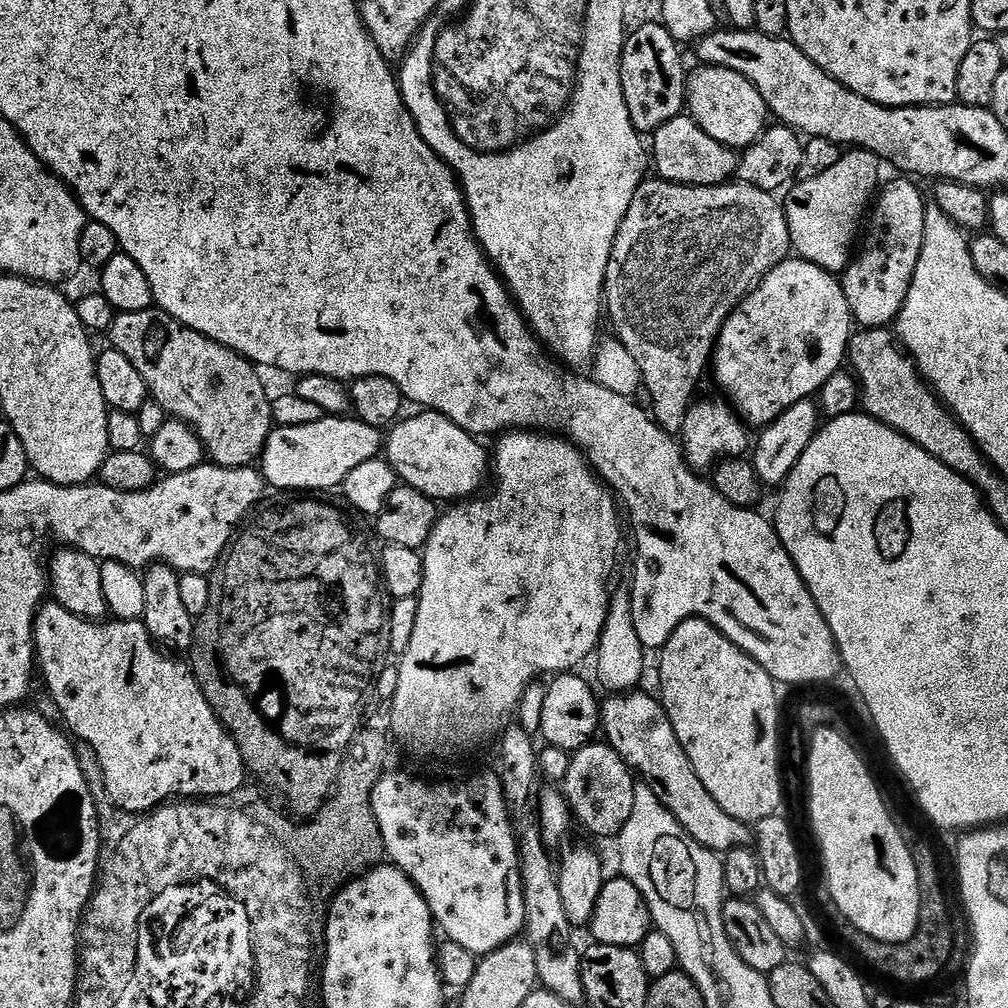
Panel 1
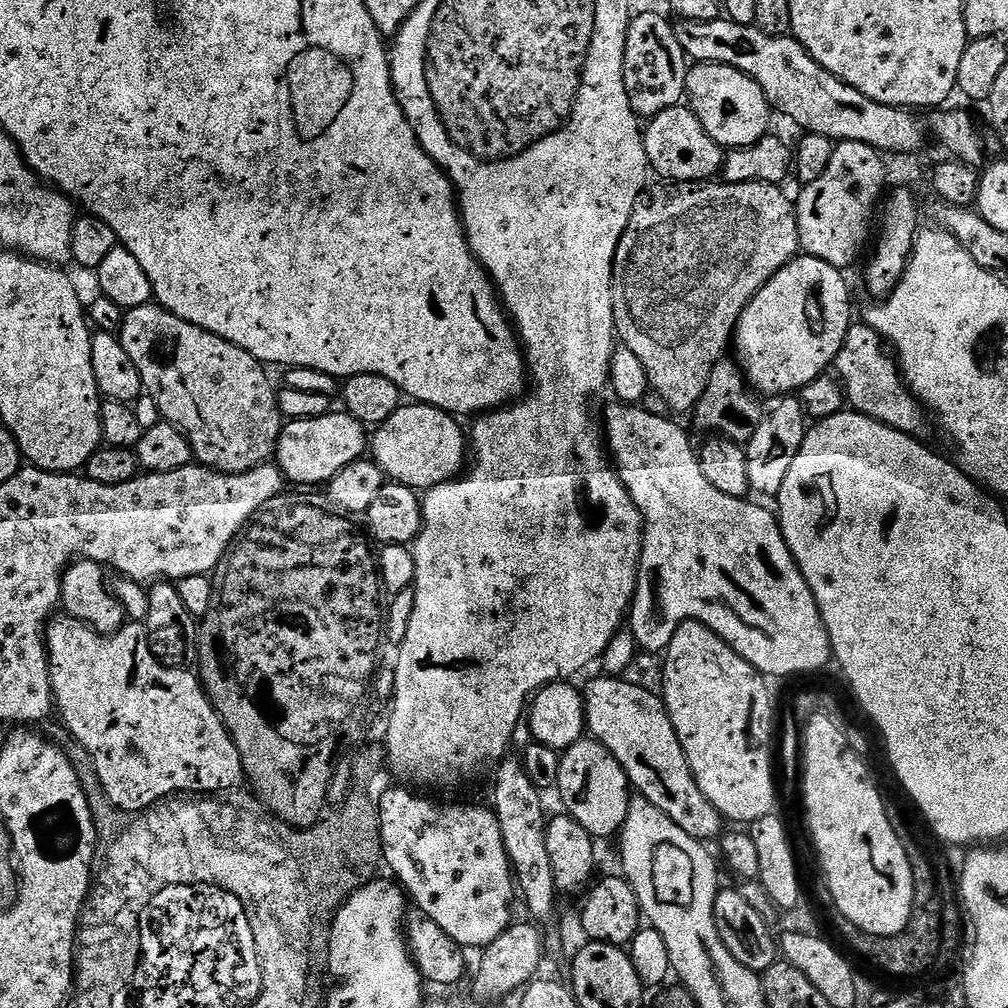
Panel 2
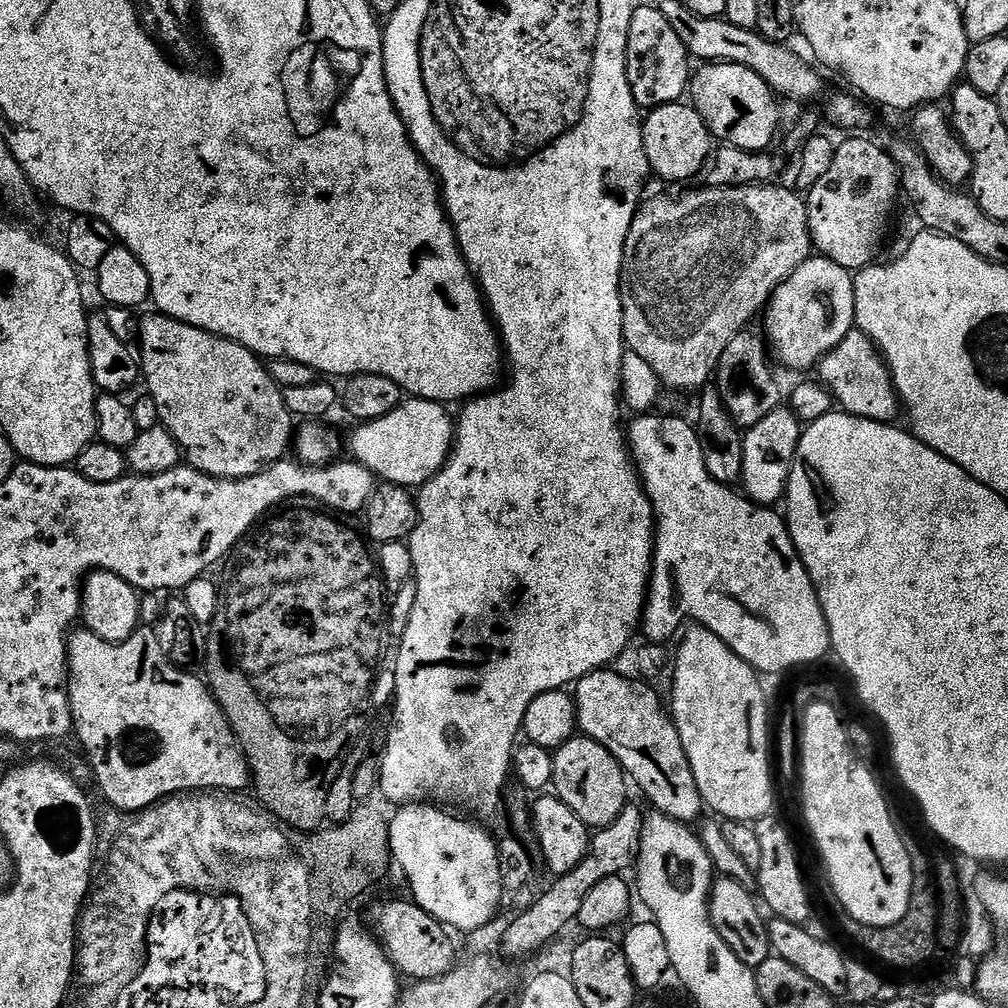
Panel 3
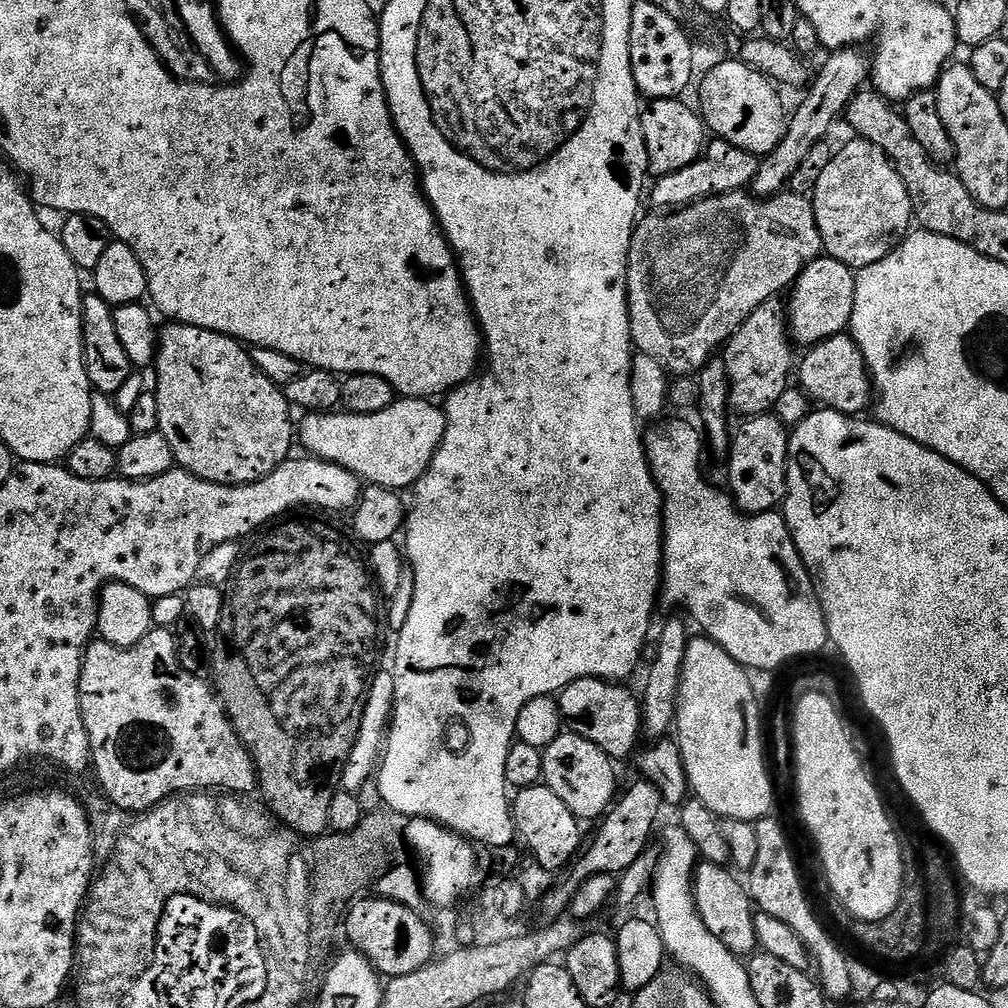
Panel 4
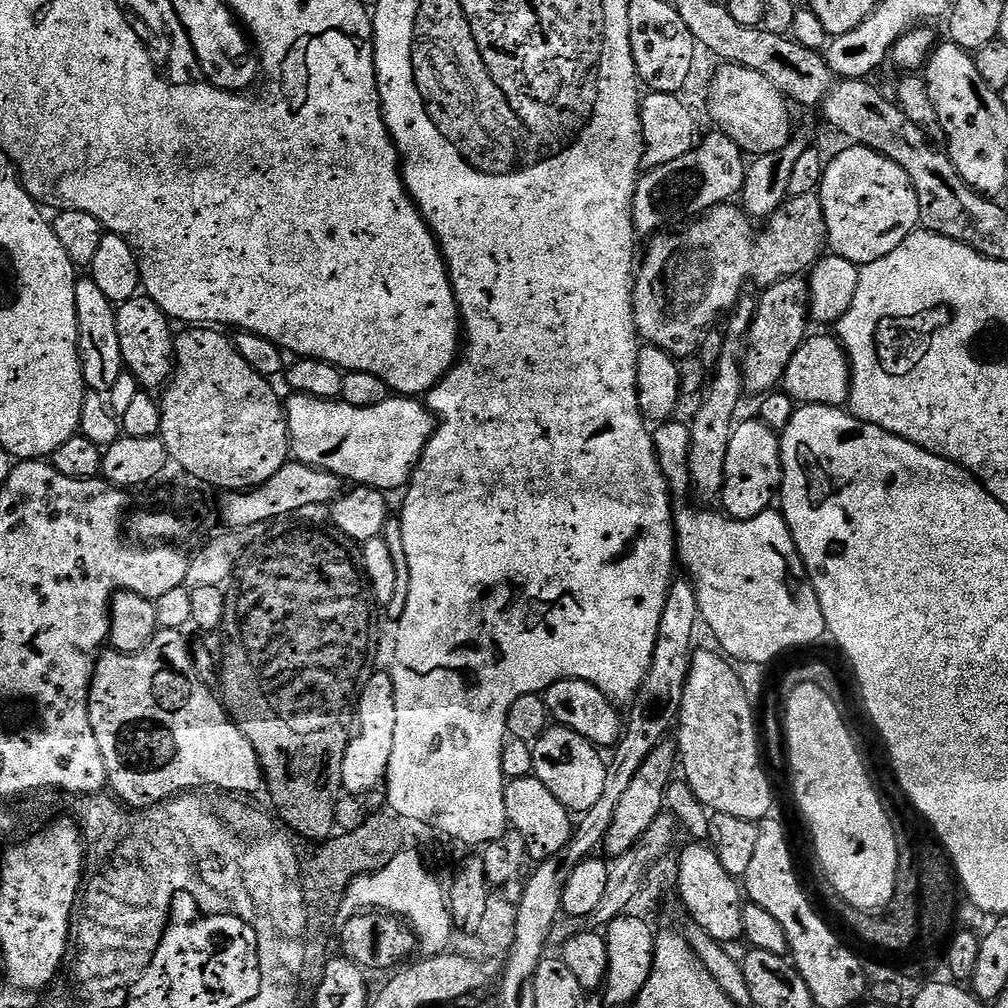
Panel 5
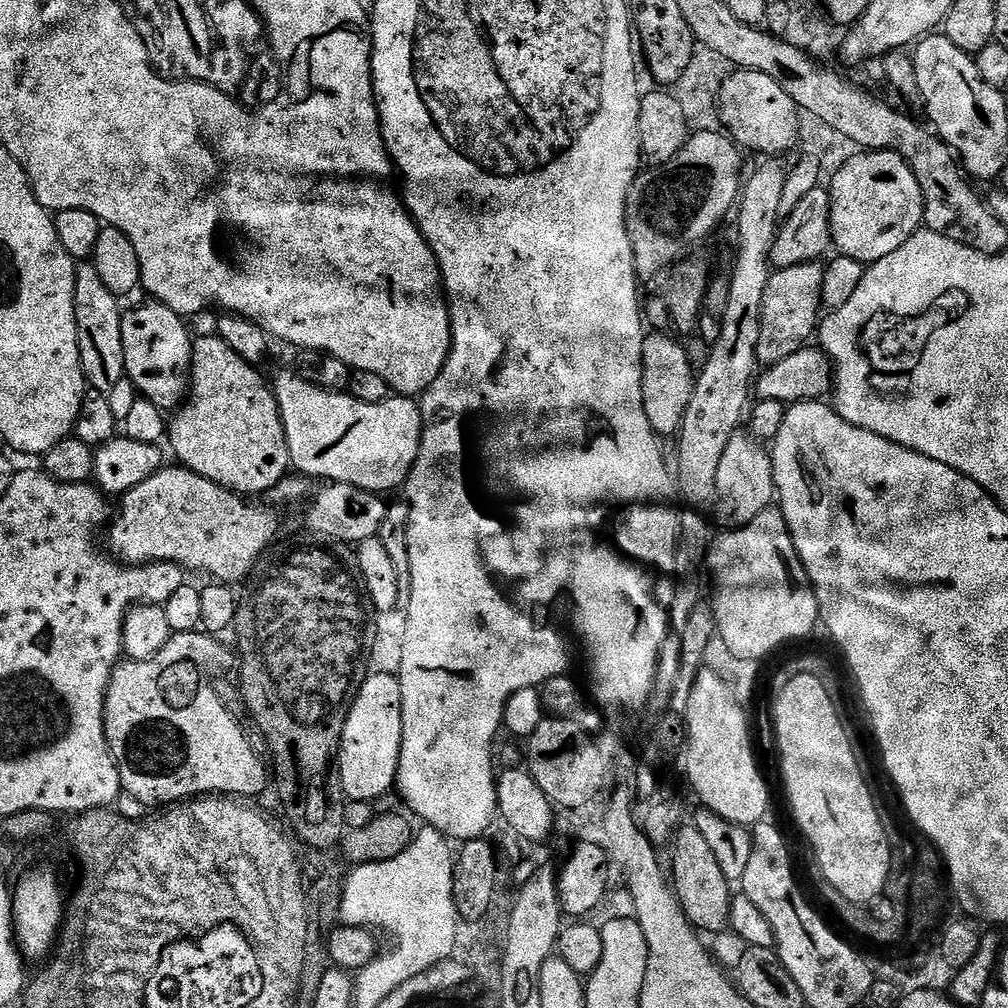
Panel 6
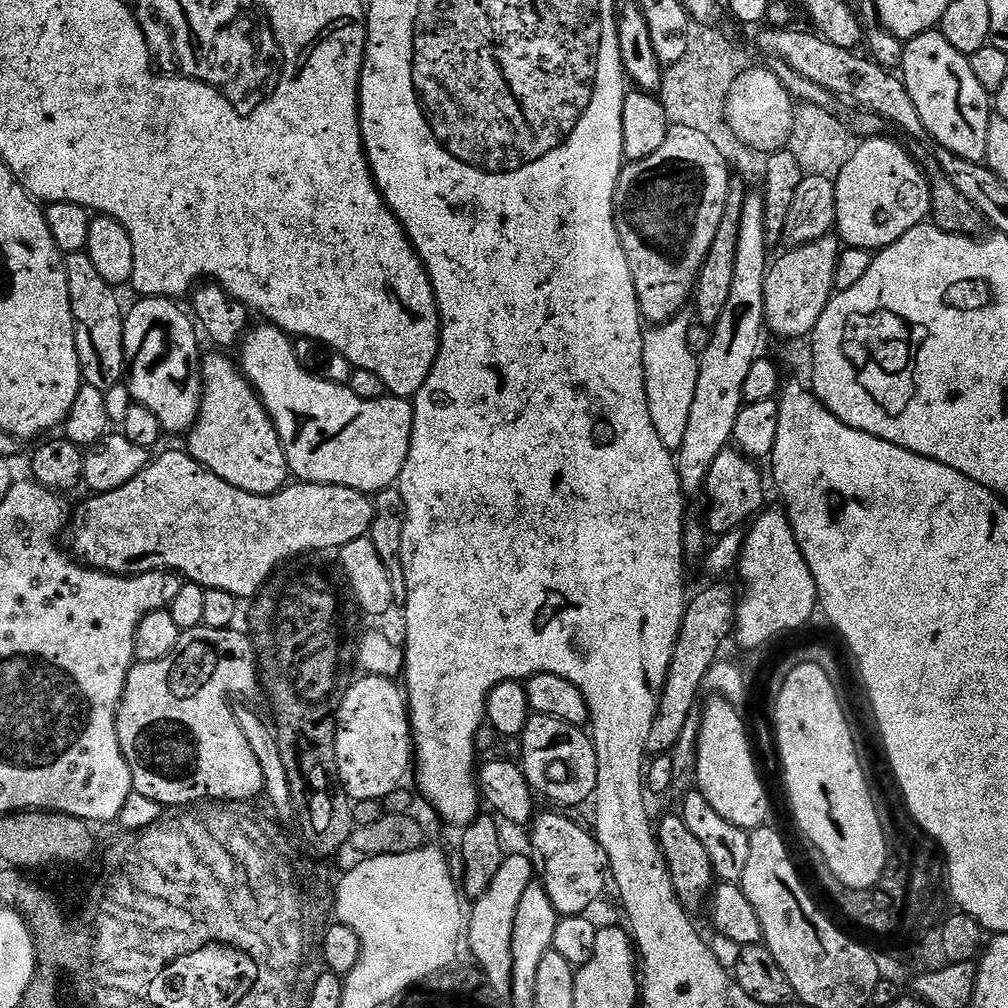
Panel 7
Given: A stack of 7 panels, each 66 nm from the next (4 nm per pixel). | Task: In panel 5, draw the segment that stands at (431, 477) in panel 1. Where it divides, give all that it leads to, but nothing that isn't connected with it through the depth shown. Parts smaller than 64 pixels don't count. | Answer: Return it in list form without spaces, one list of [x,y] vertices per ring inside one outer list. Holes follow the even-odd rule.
[[[295,394],[289,397],[286,400],[286,415],[291,455],[299,463],[309,464],[311,468],[321,468],[339,476],[341,481],[353,480],[353,485],[366,488],[403,489],[411,480],[412,472],[420,463],[438,423],[437,417],[416,398],[389,398],[378,406],[355,408],[340,400],[319,400]]]

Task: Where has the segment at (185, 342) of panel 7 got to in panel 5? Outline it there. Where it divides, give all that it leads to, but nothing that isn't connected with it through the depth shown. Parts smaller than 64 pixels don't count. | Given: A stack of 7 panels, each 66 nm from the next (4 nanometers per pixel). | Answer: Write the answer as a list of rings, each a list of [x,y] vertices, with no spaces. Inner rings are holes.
[[[138,294],[117,307],[115,321],[125,369],[129,375],[132,374],[131,377],[143,389],[156,390],[156,387],[163,387],[174,370],[175,341],[169,317],[147,295]]]

